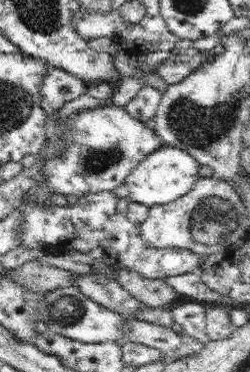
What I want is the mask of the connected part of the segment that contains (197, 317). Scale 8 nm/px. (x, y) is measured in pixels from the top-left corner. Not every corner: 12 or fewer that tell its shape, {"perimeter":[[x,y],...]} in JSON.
{"perimeter":[[181,299],[169,309],[183,333],[207,341],[202,303]]}

